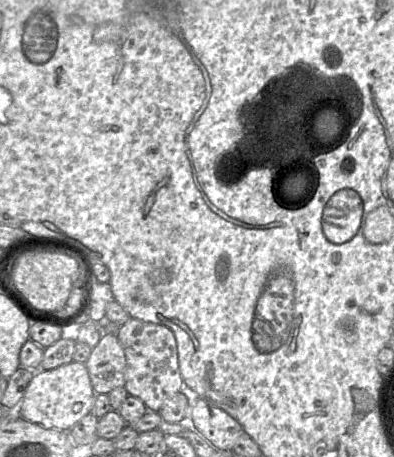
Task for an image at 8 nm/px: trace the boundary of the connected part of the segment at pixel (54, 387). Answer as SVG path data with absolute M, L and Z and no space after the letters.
M72 361L51 370L35 371L16 413L45 429L69 431L80 419L91 413L95 397L85 363Z

